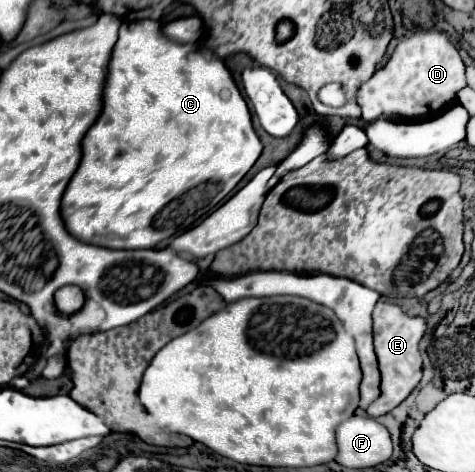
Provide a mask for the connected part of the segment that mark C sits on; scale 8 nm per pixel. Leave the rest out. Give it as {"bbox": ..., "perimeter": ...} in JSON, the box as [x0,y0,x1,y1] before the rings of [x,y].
{"bbox":[62,19,262,249],"perimeter":[[[140,19],[140,21],[124,21],[120,27],[118,41],[112,49],[112,57],[108,63],[108,75],[104,83],[104,97],[102,97],[102,113],[96,123],[88,129],[82,139],[82,159],[80,165],[70,179],[64,197],[62,197],[62,219],[66,223],[66,231],[76,237],[78,241],[106,247],[106,249],[152,249],[160,241],[170,239],[176,233],[184,233],[196,225],[200,225],[210,213],[214,213],[228,193],[244,179],[244,175],[254,167],[258,157],[262,155],[262,143],[252,127],[250,109],[236,87],[230,71],[222,63],[222,59],[204,47],[194,47],[194,43],[178,43],[164,35],[162,23],[154,19]]]}

